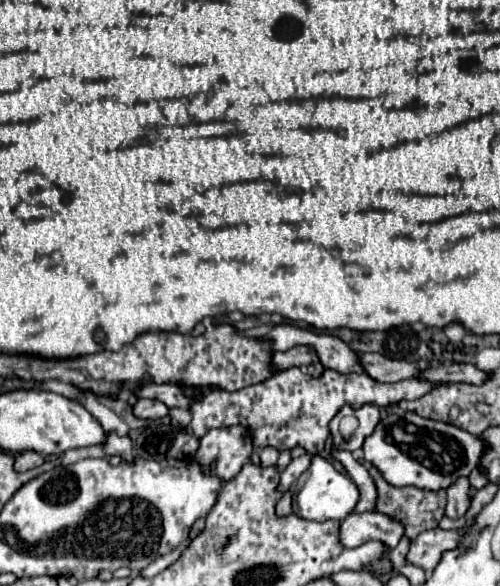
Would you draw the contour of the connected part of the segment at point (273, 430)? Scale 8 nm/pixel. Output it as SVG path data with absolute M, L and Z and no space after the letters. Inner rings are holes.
M298 367L284 369L274 377L238 389L238 391L208 391L200 399L196 399L190 407L192 411L192 433L196 437L204 437L212 427L228 427L228 425L244 425L252 429L254 447L278 447L280 451L292 449L296 445L304 447L310 455L320 453L330 435L328 423L340 411L342 405L360 407L364 403L372 405L390 405L402 399L412 401L434 389L436 383L424 381L420 377L396 381L396 383L378 383L372 381L366 373L336 373L326 369L322 377L310 377L302 373Z

